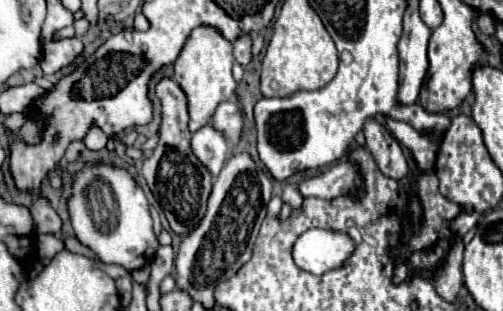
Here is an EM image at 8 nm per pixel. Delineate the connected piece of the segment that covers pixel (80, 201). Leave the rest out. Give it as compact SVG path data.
M107 163L85 165L75 175L67 207L77 239L103 263L121 265L129 271L149 263L149 243L157 241L157 235L151 225L147 197L127 169Z

